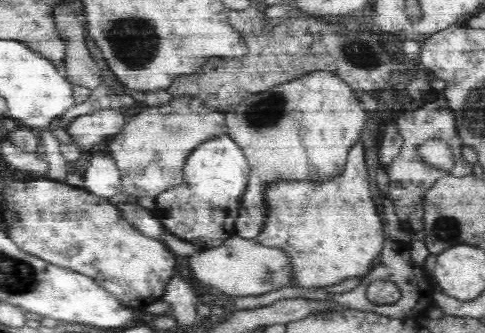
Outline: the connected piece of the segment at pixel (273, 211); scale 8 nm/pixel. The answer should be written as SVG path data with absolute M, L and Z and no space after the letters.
M362 141L354 143L348 151L346 165L338 177L332 179L272 179L261 188L262 204L264 204L264 221L260 233L254 238L258 243L283 247L291 255L298 271L298 278L291 285L320 288L322 284L334 285L343 279L353 276L364 276L370 263L388 247L383 236L383 219L380 218L376 205L368 190L368 167L366 166L366 149Z

